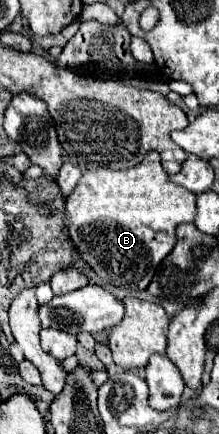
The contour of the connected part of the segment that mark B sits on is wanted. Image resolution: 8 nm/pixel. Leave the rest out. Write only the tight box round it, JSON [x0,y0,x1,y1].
[65,151,195,291]

